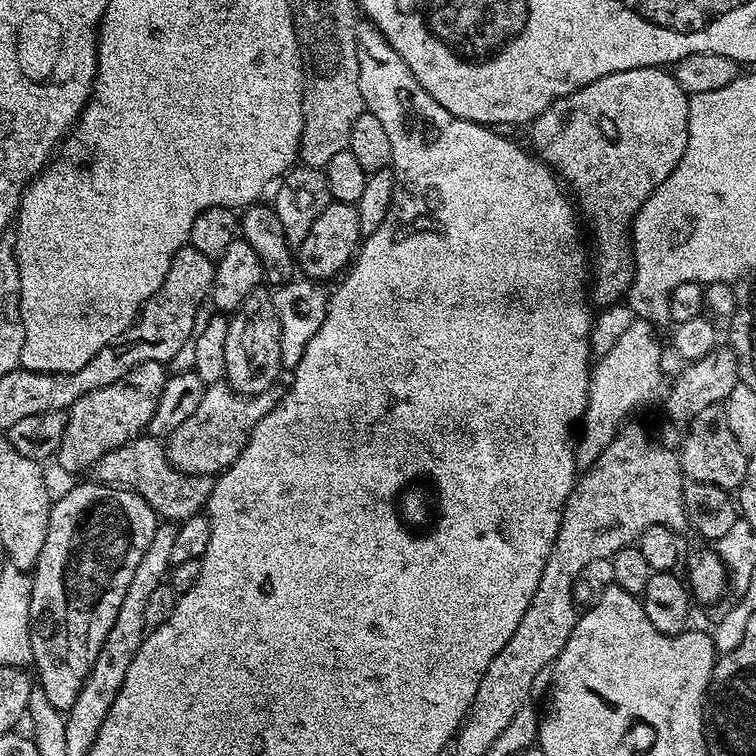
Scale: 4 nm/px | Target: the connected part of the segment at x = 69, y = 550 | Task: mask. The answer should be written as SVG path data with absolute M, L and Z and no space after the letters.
M91 483L74 485L61 500L57 499L53 503L46 530L46 542L42 546L42 554L38 554L36 567L31 573L32 597L30 598L28 629L32 643L32 664L34 669L36 668L35 675L38 677L39 688L46 692L51 705L63 714L67 713L70 706L74 706L74 702L84 685L84 680L94 666L94 658L98 658L98 650L102 650L102 642L106 642L106 634L110 634L110 626L114 626L114 618L118 618L122 598L126 598L126 586L130 586L130 578L134 578L134 570L138 570L138 562L142 562L142 554L146 554L146 546L150 546L150 542L154 542L158 523L156 511L146 502L146 498L142 498L137 492L131 492L128 488L117 488L115 484Z

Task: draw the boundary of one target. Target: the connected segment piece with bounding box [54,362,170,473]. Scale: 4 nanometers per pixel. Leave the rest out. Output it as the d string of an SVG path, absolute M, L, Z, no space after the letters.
M142 362L118 378L118 382L110 382L110 386L78 398L78 402L67 409L66 434L62 434L55 463L60 463L64 472L87 473L102 454L110 454L110 450L118 450L118 446L136 439L147 429L154 410L158 410L158 398L162 398L169 375L169 369L161 362Z

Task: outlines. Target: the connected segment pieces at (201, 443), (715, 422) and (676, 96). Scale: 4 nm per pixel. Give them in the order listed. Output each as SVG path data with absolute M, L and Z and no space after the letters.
M227 383L210 384L205 387L202 406L166 437L166 451L168 461L179 472L191 476L211 476L229 468L242 454L248 441L248 435L263 416L270 414L270 410L277 402L275 391L260 392L256 396L241 396Z
M712 404L706 410L702 410L687 425L688 433L684 441L678 447L680 468L685 477L694 482L710 482L712 486L722 486L729 490L739 489L740 484L746 478L746 466L749 453L738 446L734 439L730 426L726 423L726 414L720 404Z
M667 67L635 68L625 72L606 74L594 82L574 90L574 94L566 94L566 98L558 98L545 112L538 114L527 129L527 132L529 131L528 136L532 139L532 144L530 143L531 151L539 156L553 172L558 174L559 179L566 185L567 191L574 197L575 207L582 213L583 219L585 216L588 220L596 220L596 256L594 252L590 260L590 296L595 303L597 300L600 306L621 303L628 295L628 287L632 285L634 266L636 265L632 257L632 219L636 216L636 211L644 205L646 198L650 198L654 189L662 182L666 182L666 178L670 178L674 166L678 166L678 162L686 150L686 142L688 141L688 97L688 93L682 90L682 86L678 86L678 82Z

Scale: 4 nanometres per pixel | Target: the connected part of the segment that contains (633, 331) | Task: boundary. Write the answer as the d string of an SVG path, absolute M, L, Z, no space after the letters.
M633 319L618 342L606 348L603 356L591 365L586 410L574 440L577 469L589 468L598 454L602 454L602 450L606 450L606 446L610 446L621 428L625 427L627 420L624 419L655 394L660 384L660 367L664 364L664 352L660 349L656 332L657 325L649 320Z

